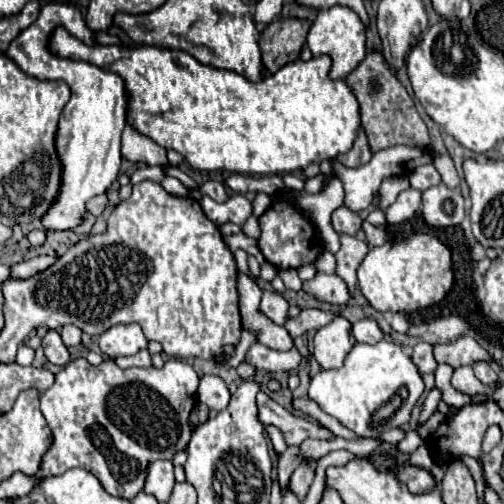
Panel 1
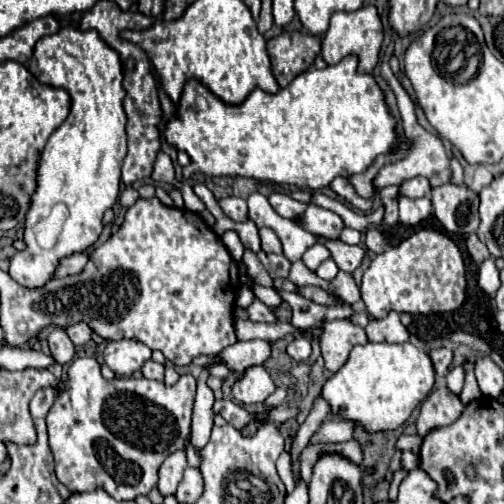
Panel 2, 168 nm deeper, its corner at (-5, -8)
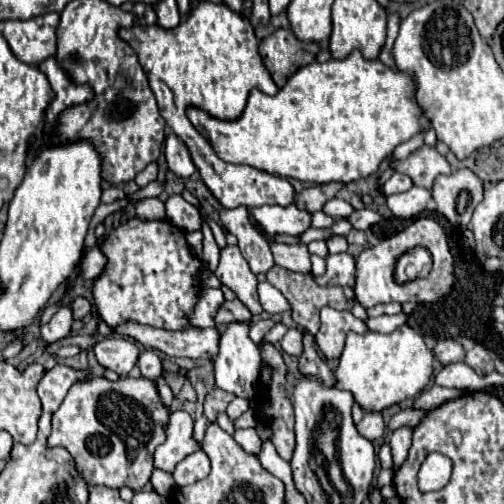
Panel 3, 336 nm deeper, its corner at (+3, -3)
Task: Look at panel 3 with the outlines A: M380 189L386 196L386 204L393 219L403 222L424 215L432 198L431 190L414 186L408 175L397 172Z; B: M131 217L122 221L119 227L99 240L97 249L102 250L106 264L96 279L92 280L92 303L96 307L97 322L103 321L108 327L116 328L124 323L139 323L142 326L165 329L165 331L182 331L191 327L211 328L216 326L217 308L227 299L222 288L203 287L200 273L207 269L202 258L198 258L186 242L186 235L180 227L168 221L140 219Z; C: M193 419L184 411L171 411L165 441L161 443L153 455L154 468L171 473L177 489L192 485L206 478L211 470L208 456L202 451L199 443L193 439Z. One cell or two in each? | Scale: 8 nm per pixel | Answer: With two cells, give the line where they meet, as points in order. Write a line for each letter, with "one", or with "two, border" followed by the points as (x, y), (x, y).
A: two, border (413, 186), (399, 192), (386, 196)
B: two, border (203, 288), (199, 292), (199, 298), (188, 317), (188, 322), (191, 326)
C: two, border (200, 449), (188, 454), (173, 469), (172, 473)

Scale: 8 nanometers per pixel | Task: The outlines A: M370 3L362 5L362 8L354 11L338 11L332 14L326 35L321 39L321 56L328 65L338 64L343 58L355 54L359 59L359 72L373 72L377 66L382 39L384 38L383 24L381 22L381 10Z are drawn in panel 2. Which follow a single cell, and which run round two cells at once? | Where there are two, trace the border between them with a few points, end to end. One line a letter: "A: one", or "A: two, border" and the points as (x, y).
A: one

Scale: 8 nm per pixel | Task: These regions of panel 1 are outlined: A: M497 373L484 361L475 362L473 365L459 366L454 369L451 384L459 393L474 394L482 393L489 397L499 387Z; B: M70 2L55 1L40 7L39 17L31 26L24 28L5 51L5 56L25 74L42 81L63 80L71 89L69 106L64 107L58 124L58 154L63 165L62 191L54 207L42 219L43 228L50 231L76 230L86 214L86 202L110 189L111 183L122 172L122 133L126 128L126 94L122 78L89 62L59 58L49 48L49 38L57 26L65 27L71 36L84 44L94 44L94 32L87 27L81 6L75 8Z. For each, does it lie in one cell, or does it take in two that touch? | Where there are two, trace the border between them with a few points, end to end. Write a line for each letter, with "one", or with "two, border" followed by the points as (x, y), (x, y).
A: two, border (472, 365), (471, 368), (474, 376), (485, 386), (498, 382)
B: one

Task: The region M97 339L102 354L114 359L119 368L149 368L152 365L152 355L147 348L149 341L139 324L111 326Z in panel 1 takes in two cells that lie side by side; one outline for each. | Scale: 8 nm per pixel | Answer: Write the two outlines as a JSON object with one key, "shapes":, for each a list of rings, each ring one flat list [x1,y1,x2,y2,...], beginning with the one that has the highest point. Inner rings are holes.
{"shapes":[[[135,323,111,326,97,339,102,354,112,359,135,354,149,344,139,324]],[[143,348,139,352,129,356,118,356,114,358,114,361,122,369,134,367,149,368,152,365,152,355,148,348]]]}

